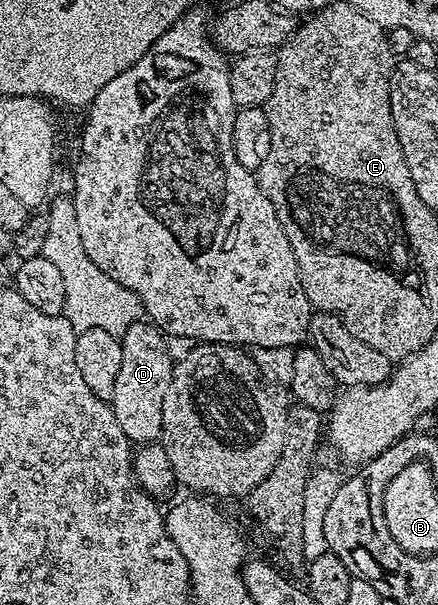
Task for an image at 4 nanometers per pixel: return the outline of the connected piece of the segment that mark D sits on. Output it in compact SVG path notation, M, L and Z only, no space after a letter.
M153 323L133 324L120 339L120 374L116 374L116 390L109 403L126 437L135 445L150 446L162 435L164 394L168 394L168 382L172 382L176 360L170 357L167 337Z

